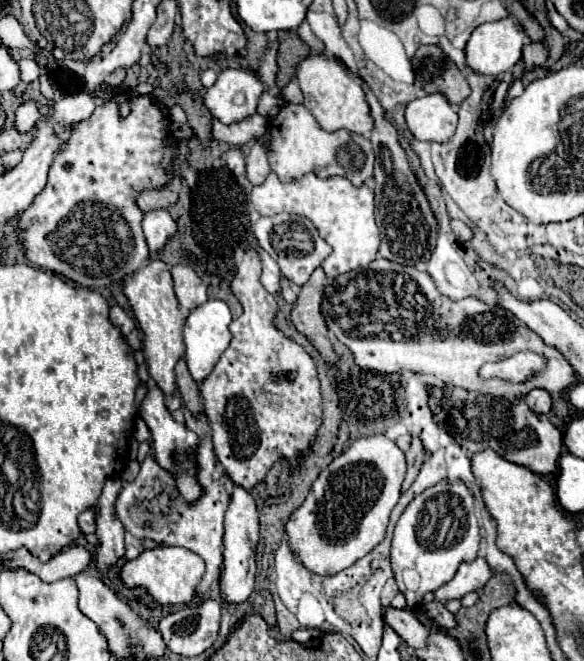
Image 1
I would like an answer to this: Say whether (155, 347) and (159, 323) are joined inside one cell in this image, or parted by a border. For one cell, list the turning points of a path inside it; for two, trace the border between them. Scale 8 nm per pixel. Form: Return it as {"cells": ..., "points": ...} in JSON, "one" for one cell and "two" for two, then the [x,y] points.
{"cells":"one","points":[[157,335]]}

